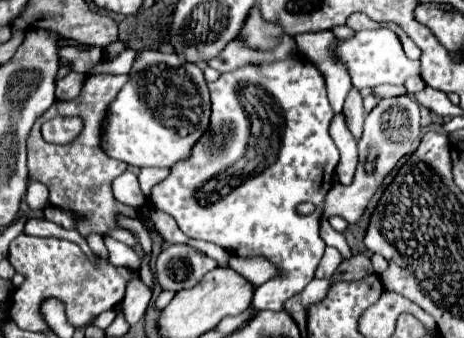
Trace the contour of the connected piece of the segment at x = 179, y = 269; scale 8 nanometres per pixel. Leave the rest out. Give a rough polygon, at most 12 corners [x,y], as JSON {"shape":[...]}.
{"shape":[[191,245],[157,257],[163,289],[195,287],[217,261]]}

